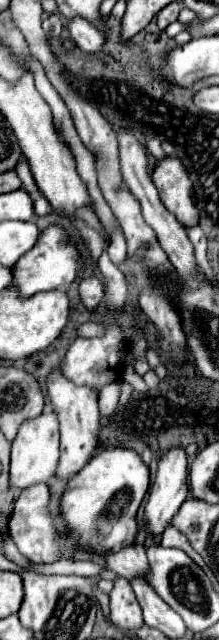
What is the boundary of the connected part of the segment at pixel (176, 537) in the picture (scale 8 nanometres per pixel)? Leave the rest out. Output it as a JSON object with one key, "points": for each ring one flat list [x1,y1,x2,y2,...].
{"points":[[165,528,165,532,163,532,163,536,161,536,161,546,169,546,169,548,179,548,179,550,183,550,185,554,189,554,199,566,203,566,203,558,191,548,191,544,189,544,189,540,187,540,187,536,185,534,181,534,177,528]]}

